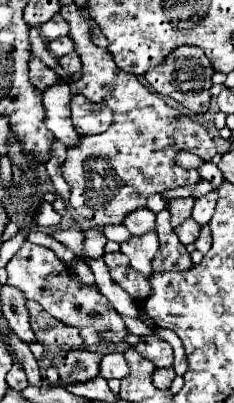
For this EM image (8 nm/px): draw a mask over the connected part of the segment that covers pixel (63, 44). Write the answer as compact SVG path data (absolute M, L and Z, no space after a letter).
M63 36L63 38L57 38L57 40L49 42L49 50L55 54L56 60L59 61L61 56L65 56L65 54L75 50L75 44L71 42L69 36Z

